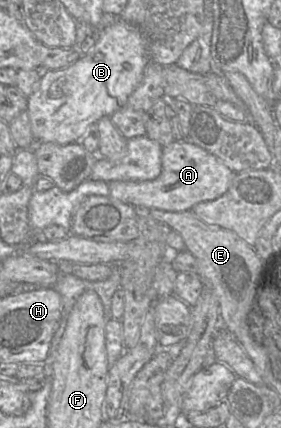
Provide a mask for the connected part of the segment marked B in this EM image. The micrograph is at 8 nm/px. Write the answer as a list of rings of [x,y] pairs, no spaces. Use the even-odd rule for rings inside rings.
[[[121,17],[104,28],[95,45],[86,55],[80,55],[73,64],[60,70],[43,70],[35,91],[28,97],[27,112],[33,137],[37,143],[67,145],[78,143],[87,128],[104,116],[111,116],[120,110],[140,84],[146,64],[150,61],[148,40],[135,25]]]

